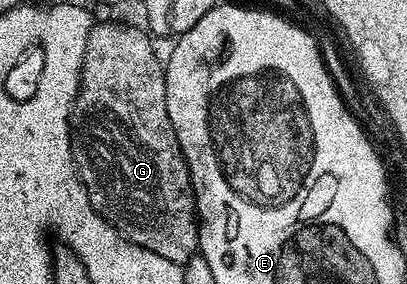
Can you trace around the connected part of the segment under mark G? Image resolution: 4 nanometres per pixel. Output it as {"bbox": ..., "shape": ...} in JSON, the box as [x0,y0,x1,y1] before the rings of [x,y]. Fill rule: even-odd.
{"bbox":[71,21,199,266],"shape":[[[103,21],[100,25],[99,22],[92,24],[89,31],[89,43],[86,44],[83,55],[79,93],[71,108],[71,151],[75,159],[75,167],[79,171],[79,178],[83,181],[83,186],[87,188],[91,205],[100,216],[137,247],[144,248],[145,251],[153,251],[153,255],[161,255],[161,259],[169,259],[173,263],[185,266],[191,257],[199,253],[199,219],[195,212],[195,188],[191,185],[191,172],[185,155],[181,151],[181,143],[177,143],[177,131],[173,131],[173,123],[169,119],[164,62],[155,54],[155,49],[151,46],[152,38],[142,28],[140,29],[135,25],[122,25],[119,21]]]}

